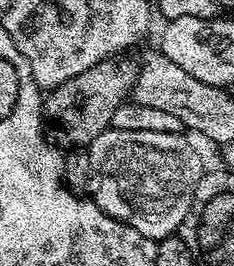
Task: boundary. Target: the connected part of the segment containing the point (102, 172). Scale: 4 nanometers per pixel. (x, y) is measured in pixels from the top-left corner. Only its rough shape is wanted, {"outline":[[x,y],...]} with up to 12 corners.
{"outline":[[108,128],[87,147],[91,200],[157,242],[206,166],[187,136]]}

